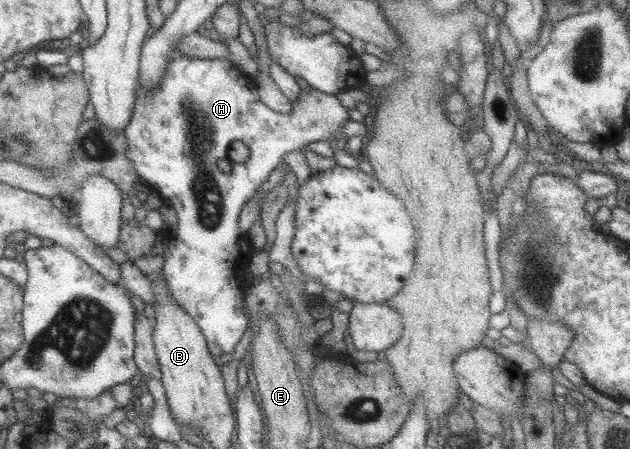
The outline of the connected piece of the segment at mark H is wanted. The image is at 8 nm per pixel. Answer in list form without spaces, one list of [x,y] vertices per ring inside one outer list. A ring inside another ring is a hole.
[[[180,56],[166,64],[158,86],[154,86],[152,91],[146,93],[142,86],[138,88],[132,117],[123,131],[127,145],[125,158],[137,177],[155,188],[164,203],[176,212],[174,238],[159,244],[159,252],[164,256],[161,278],[166,282],[176,304],[199,326],[210,356],[219,358],[221,354],[233,352],[247,323],[243,312],[243,296],[252,250],[246,235],[237,226],[240,208],[283,162],[287,152],[303,150],[305,145],[312,142],[332,139],[349,117],[346,108],[341,106],[334,95],[312,88],[301,90],[299,100],[292,103],[293,111],[290,114],[282,115],[269,110],[258,99],[253,79],[228,58]],[[232,142],[242,142],[248,148],[248,159],[230,163],[231,170],[225,174],[218,170],[216,163],[226,159]]]

